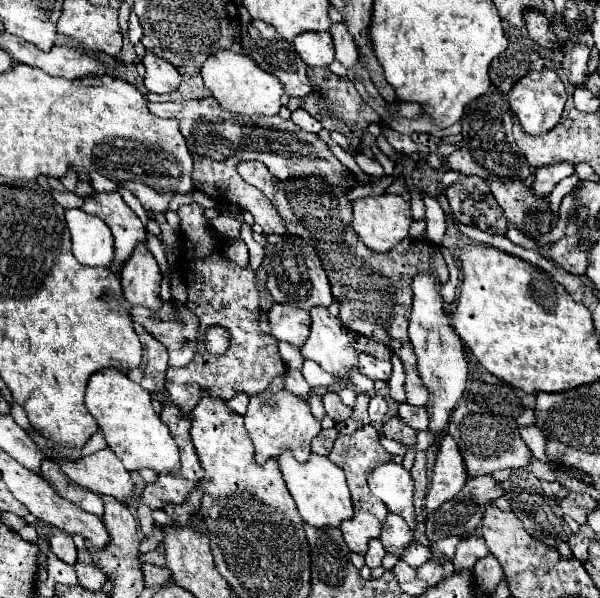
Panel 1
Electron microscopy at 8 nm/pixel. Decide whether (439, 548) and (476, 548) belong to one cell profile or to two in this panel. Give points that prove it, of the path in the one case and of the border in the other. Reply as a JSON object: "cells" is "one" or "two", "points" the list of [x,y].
{"cells":"two","points":[[452,560],[457,545],[465,538]]}

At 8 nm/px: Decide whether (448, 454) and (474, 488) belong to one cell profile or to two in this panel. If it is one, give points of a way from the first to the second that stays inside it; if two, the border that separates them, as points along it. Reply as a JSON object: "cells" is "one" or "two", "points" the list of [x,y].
{"cells":"two","points":[[427,512],[436,511],[443,503],[453,499],[465,486],[470,476]]}

